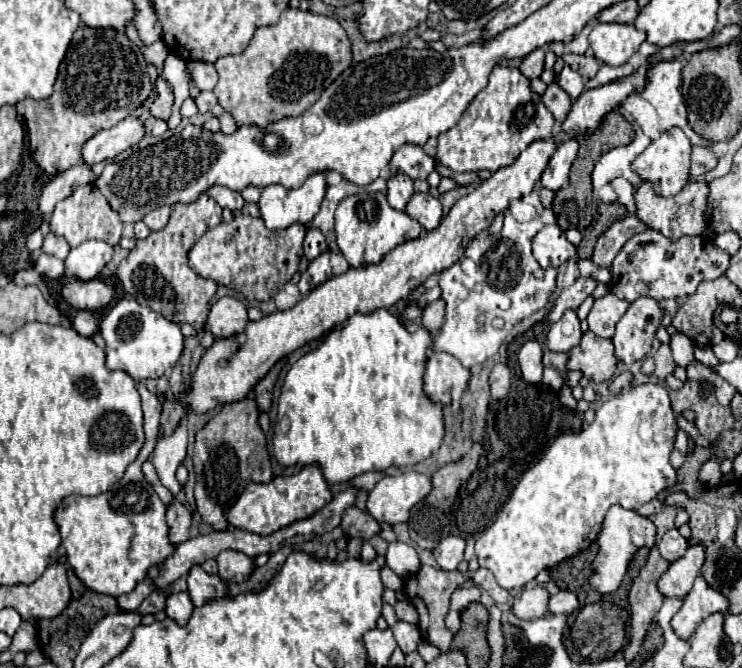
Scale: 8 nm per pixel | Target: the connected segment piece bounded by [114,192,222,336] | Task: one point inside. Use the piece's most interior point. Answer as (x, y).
(156, 273)

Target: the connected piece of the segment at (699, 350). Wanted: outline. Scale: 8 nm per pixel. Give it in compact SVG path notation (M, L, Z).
M696 346L695 357L696 360L706 365L715 366L720 364L720 360L717 359L710 346Z

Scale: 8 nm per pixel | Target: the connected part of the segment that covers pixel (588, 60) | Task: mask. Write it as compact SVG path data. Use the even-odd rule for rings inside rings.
M586 54L586 56L582 58L580 66L578 66L578 72L582 74L582 78L592 78L592 76L596 76L598 68L600 68L600 62L598 62L594 56Z

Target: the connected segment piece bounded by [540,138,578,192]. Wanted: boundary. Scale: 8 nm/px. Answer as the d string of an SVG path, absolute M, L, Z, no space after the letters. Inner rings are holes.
M570 138L566 142L560 142L556 146L556 152L552 154L546 170L542 172L542 186L550 190L560 190L568 184L568 172L578 154L578 138Z

